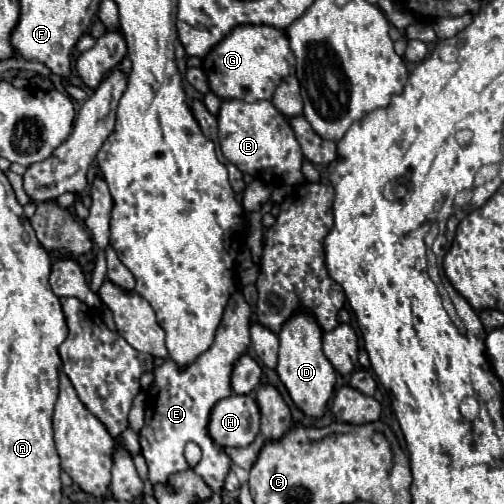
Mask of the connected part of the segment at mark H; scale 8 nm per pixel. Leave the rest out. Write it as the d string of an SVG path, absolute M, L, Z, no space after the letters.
M252 395L220 399L208 419L208 435L220 447L246 447L260 431L260 413Z

